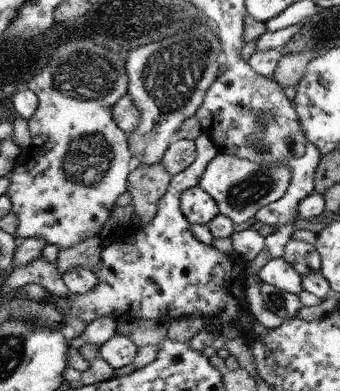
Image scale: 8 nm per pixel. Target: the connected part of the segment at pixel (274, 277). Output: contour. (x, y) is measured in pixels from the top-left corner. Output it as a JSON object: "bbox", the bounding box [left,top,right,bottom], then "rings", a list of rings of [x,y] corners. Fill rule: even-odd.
{"bbox":[258,256,303,295],"rings":[[[282,256],[270,259],[258,275],[263,283],[296,295],[303,289],[302,276]]]}

